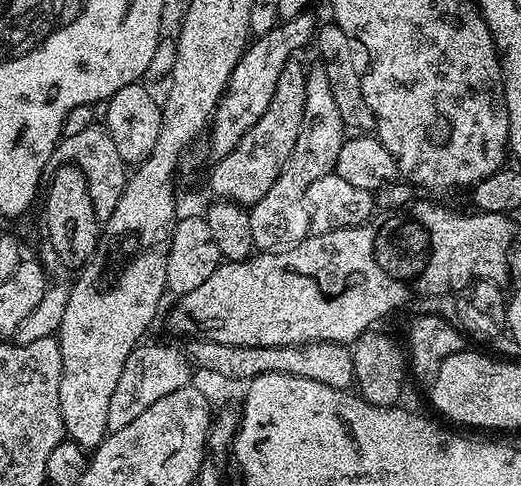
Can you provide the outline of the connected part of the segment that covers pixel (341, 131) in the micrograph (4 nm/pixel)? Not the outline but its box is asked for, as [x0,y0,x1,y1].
[248,67,346,253]

